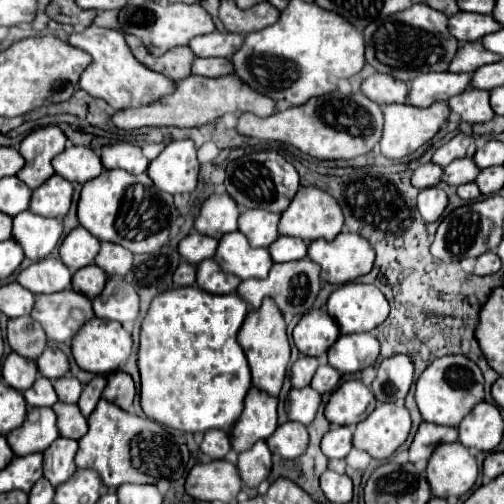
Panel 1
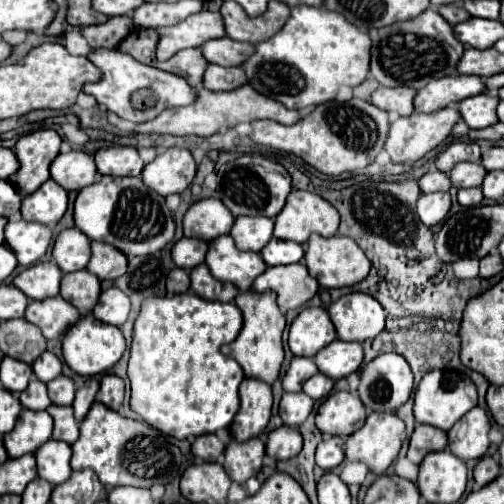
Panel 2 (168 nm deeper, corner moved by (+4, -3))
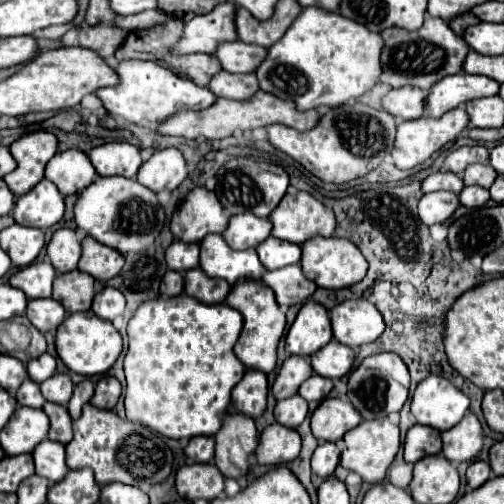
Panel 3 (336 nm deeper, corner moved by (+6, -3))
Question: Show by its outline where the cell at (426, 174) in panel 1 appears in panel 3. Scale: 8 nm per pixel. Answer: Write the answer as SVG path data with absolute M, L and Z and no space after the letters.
M440 170L436 174L430 174L424 182L422 182L422 192L436 192L436 190L450 190L460 194L460 190L464 188L464 182L458 174Z

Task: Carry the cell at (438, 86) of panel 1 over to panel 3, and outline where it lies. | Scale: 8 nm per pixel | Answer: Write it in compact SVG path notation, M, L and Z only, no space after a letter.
M466 72L446 76L428 92L426 114L440 118L448 110L454 110L468 100L498 94L498 88L500 84L496 80L490 80L488 76L472 76Z

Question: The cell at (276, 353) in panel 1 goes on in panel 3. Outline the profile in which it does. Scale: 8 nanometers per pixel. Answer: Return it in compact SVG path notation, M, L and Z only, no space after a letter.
M240 280L238 284L232 286L232 290L226 298L226 304L236 308L244 318L242 334L234 346L234 354L238 356L238 360L246 368L262 370L266 374L272 372L276 368L276 348L278 348L278 340L286 326L286 316L278 308L270 288L266 288L266 284L262 284L262 280Z

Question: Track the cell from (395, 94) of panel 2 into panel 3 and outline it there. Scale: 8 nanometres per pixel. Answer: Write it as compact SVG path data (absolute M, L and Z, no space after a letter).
M404 86L398 90L390 90L384 96L382 106L392 116L398 116L402 120L414 120L414 118L422 118L426 114L424 112L424 100L426 100L424 90Z

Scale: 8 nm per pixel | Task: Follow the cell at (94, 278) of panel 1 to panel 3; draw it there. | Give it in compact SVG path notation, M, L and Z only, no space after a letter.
M80 270L58 274L54 280L52 298L58 300L68 314L86 312L94 300L94 278Z

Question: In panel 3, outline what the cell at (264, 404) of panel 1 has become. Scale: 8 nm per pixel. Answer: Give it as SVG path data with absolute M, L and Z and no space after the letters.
M246 370L240 384L234 386L232 390L232 408L250 418L258 418L266 408L266 394L268 394L266 374Z

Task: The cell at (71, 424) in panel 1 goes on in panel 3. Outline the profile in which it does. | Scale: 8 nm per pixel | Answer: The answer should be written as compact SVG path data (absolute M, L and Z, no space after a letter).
M46 402L42 406L42 410L50 418L48 438L56 440L60 444L68 444L72 440L72 418L70 418L68 410L64 406L60 406L60 404L54 404L54 402Z

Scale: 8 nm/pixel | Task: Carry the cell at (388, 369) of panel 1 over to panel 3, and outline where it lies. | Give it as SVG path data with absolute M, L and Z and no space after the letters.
M382 352L376 356L368 356L348 378L348 398L352 406L362 414L364 420L386 418L390 412L400 412L404 402L408 400L410 376L406 364L394 352Z

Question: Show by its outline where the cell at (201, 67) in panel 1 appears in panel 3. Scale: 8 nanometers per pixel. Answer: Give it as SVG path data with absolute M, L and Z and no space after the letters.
M218 72L210 86L216 96L230 98L230 100L246 100L248 96L254 96L258 92L258 78L254 74L230 74L230 72Z

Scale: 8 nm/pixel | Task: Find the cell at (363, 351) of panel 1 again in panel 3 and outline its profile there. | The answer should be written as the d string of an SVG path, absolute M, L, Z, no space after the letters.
M332 340L318 352L310 356L312 368L316 374L326 378L342 378L352 370L354 364L354 350L348 346L342 346L340 342Z

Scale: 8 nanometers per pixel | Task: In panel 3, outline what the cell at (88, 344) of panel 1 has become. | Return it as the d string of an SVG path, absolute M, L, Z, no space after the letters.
M90 310L88 312L76 312L76 314L70 314L58 326L56 352L58 352L60 360L68 366L68 370L72 370L76 374L84 374L84 376L106 374L122 352L122 336L112 326L112 322L106 322L98 316L94 316Z

